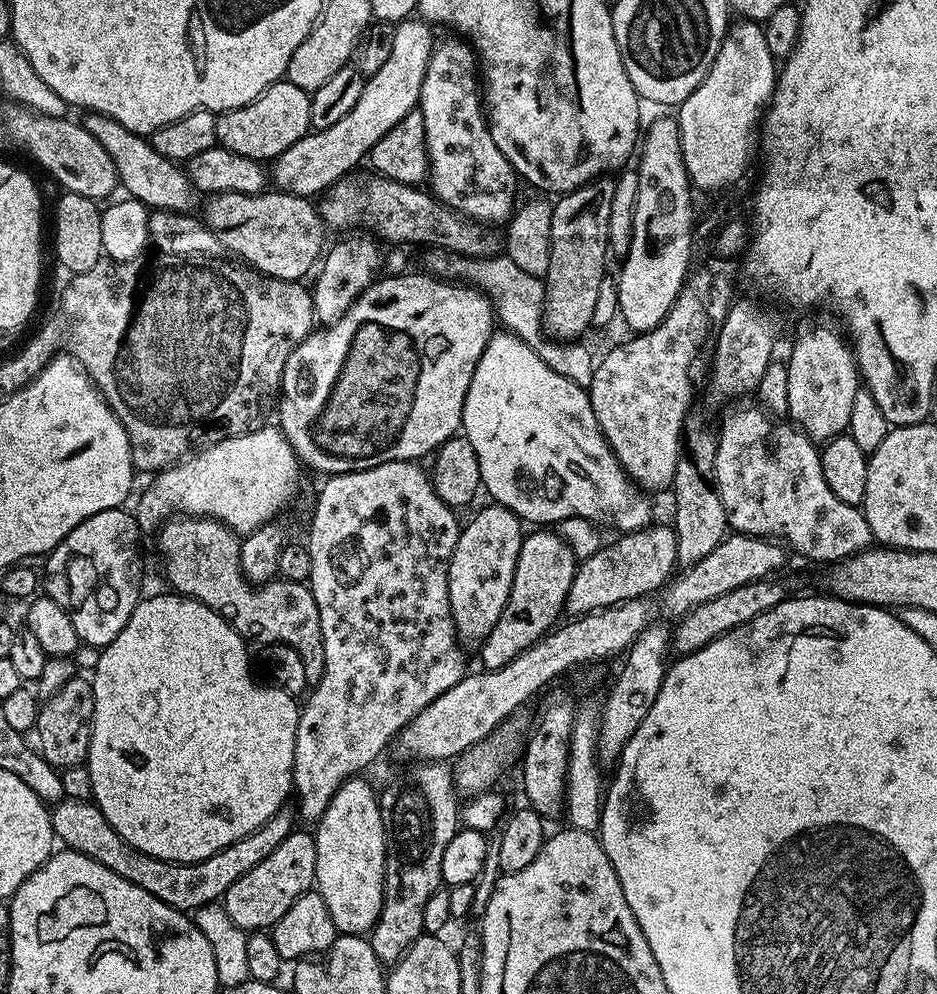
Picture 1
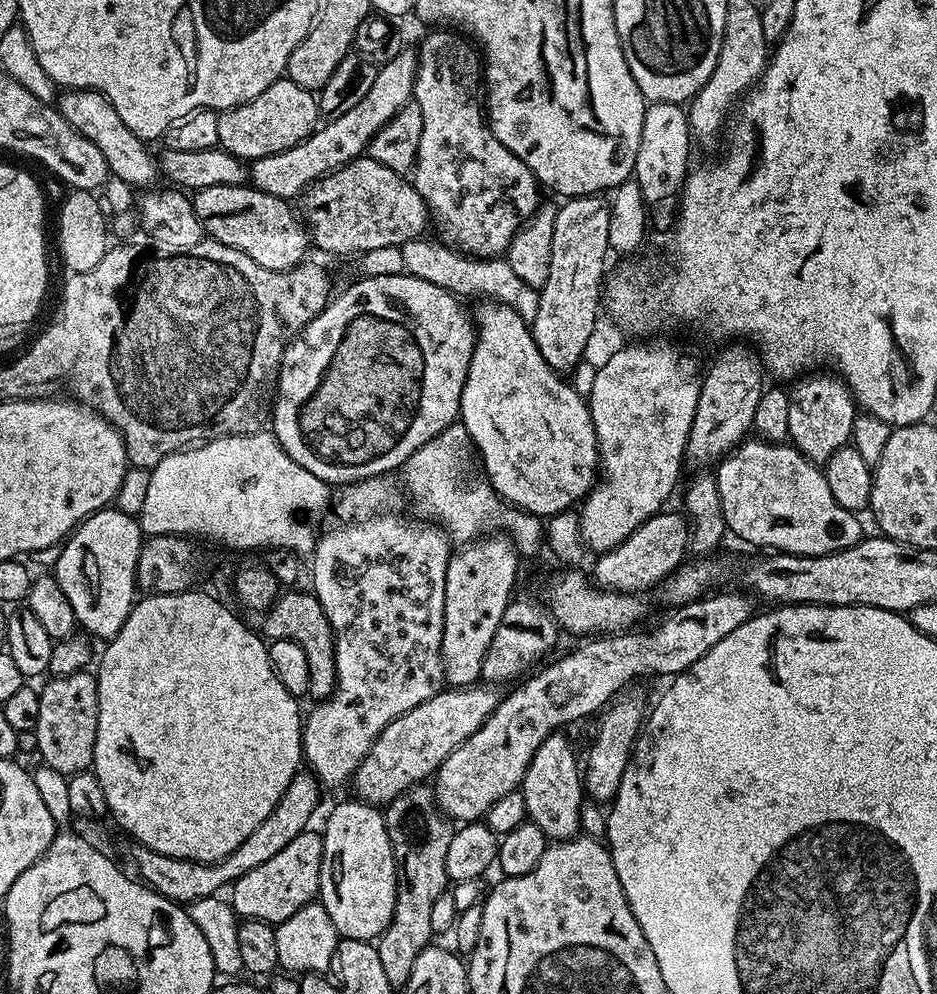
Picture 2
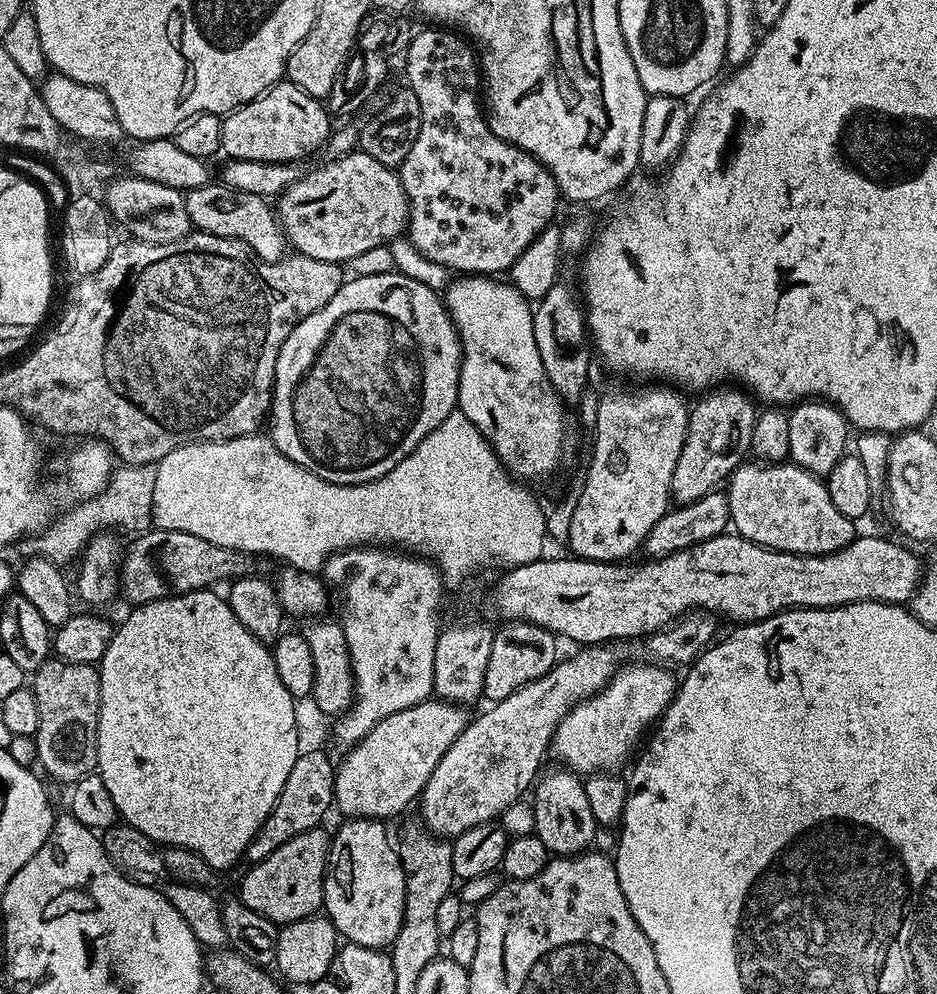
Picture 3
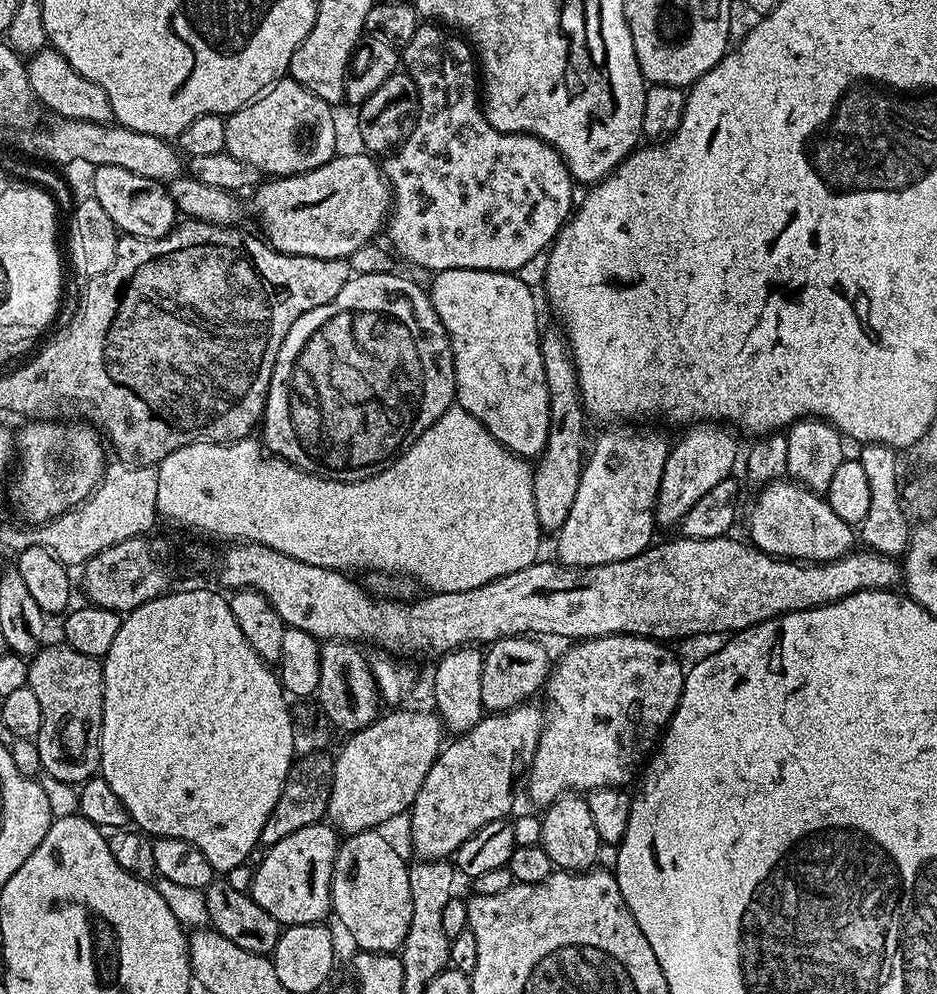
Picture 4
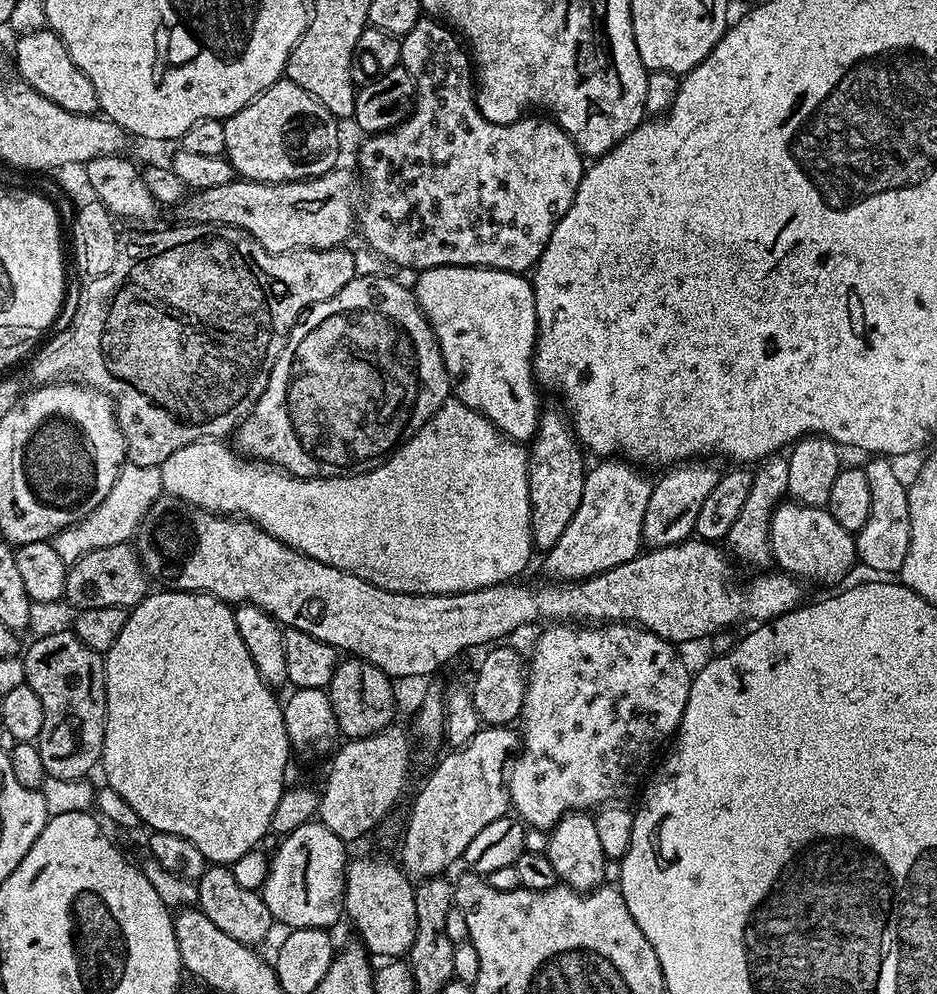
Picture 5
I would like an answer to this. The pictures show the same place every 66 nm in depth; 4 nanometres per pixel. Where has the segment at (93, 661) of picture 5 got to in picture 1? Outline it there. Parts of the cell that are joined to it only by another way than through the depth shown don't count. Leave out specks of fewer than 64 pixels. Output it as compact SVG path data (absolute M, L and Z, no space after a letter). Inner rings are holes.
M78 674L62 690L47 697L40 705L34 736L40 739L38 751L57 770L79 768L87 761L94 718L94 690L91 679Z

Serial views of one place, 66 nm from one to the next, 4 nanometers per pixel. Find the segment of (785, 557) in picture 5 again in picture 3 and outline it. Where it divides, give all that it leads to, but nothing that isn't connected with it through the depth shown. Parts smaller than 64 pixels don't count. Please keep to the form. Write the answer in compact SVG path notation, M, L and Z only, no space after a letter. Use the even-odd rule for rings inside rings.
M745 462L728 476L726 491L731 527L763 548L773 548L775 552L793 552L799 556L824 556L827 552L842 550L858 535L854 521L846 518L846 514L842 514L842 510L837 510L834 502L830 502L827 483L791 462Z

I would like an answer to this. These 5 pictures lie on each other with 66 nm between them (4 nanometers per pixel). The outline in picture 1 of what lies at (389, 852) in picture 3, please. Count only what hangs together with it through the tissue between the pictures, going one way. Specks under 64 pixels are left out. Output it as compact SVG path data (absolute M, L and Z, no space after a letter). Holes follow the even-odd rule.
M364 778L347 780L334 794L330 806L320 816L314 828L316 837L315 891L326 902L330 918L334 918L337 933L371 933L384 905L384 871L386 870L386 838L377 789L372 789Z

